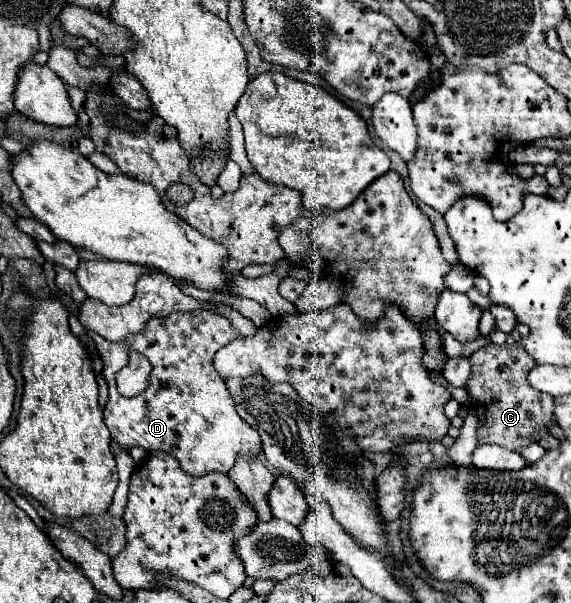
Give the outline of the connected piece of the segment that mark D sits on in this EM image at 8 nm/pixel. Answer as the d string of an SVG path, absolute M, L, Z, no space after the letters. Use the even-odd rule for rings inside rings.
M207 308L151 318L143 332L117 344L99 338L95 332L89 332L89 336L101 354L103 376L109 384L109 402L103 412L105 426L123 450L139 446L145 452L167 452L177 458L187 474L193 476L201 476L211 470L227 474L239 454L259 454L261 440L257 430L235 412L235 402L213 368L215 352L227 346L227 342L239 338L235 328L227 318L219 316L219 312ZM129 350L137 350L153 366L149 388L133 398L121 396L115 386L115 374L129 364Z

